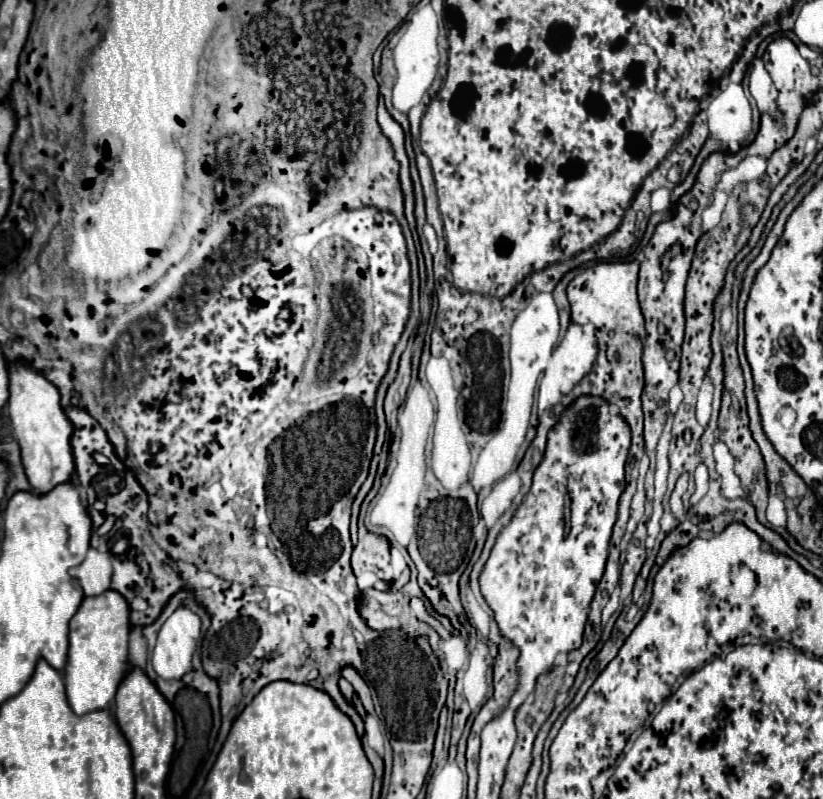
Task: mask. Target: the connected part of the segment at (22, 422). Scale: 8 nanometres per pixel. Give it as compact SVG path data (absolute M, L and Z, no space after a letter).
M15 364L15 368L9 366L9 388L11 396L7 412L15 440L21 446L21 464L27 472L33 492L43 496L59 484L71 482L75 476L75 458L71 448L73 424L59 404L59 390L49 380L43 380L39 372L23 368L23 364Z

